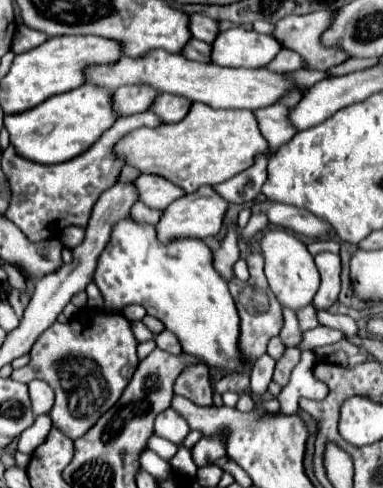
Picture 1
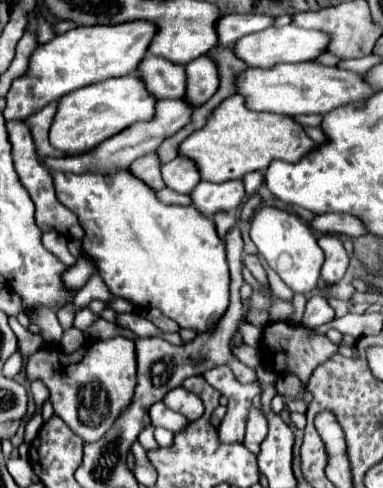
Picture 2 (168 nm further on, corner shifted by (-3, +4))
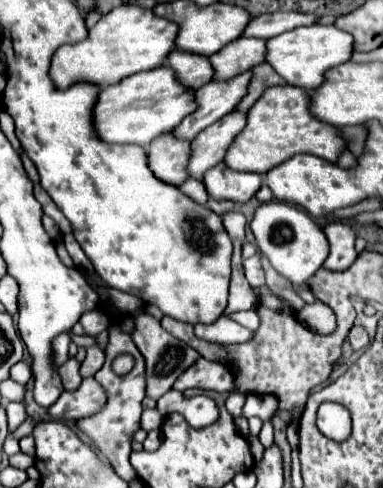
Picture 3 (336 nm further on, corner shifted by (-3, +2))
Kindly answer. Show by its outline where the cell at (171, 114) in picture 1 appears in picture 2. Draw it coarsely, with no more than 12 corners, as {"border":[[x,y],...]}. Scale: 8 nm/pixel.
{"border":[[188,63],[186,97],[200,107],[218,91],[216,63]]}

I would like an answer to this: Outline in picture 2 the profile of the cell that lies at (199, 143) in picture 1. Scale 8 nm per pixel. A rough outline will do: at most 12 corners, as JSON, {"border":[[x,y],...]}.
{"border":[[220,103],[180,145],[204,181],[300,161],[316,143],[294,117]]}

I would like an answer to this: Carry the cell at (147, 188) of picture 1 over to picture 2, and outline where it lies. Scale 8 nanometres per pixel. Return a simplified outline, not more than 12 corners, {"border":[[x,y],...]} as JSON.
{"border":[[178,155],[162,167],[166,187],[190,193],[200,181],[192,159]]}

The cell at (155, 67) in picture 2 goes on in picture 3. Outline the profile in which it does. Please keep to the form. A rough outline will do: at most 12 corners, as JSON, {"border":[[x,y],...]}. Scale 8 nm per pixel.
{"border":[[172,51],[166,65],[180,85],[198,89],[212,79],[206,57]]}

